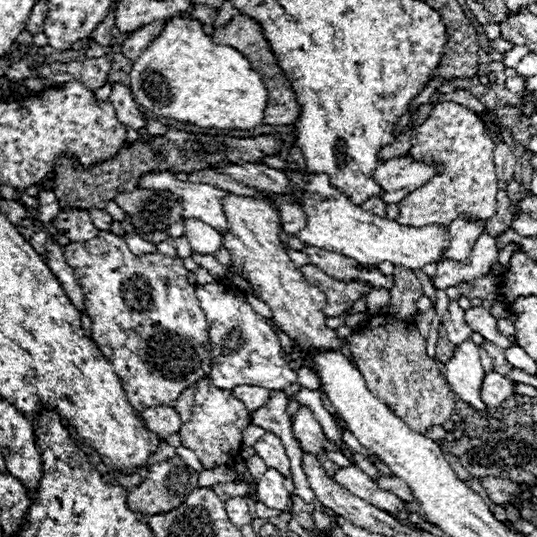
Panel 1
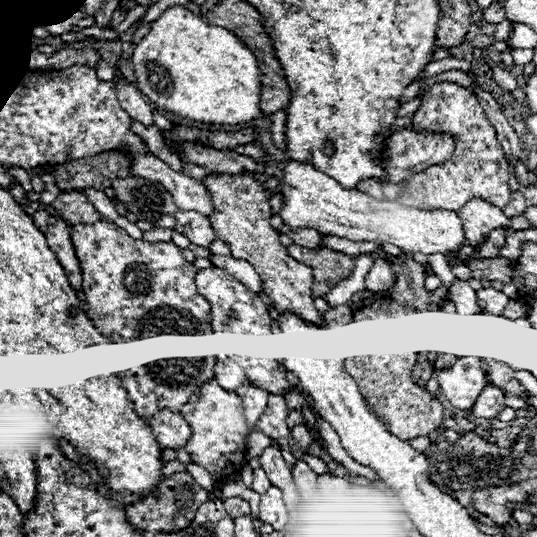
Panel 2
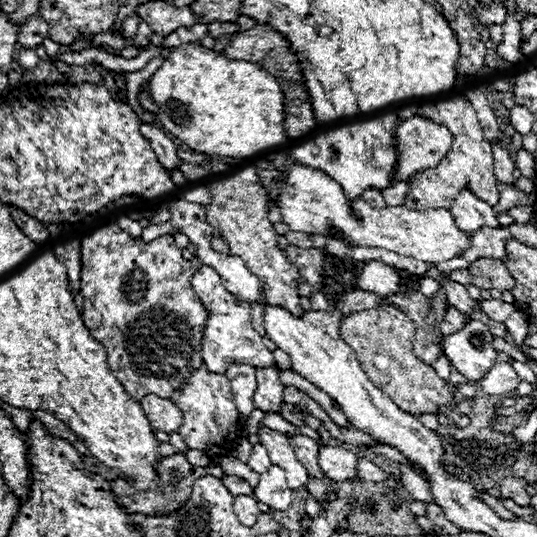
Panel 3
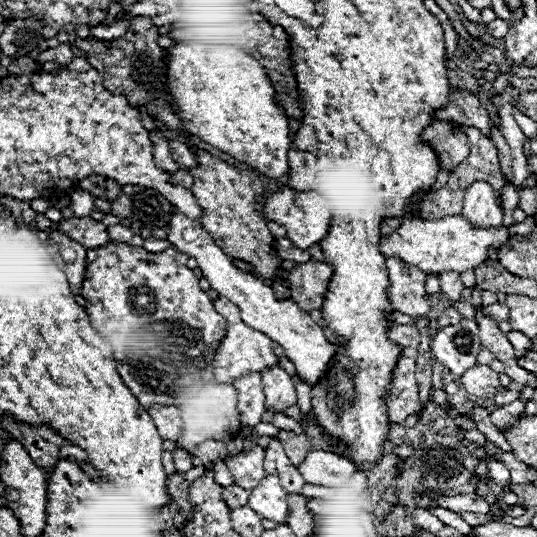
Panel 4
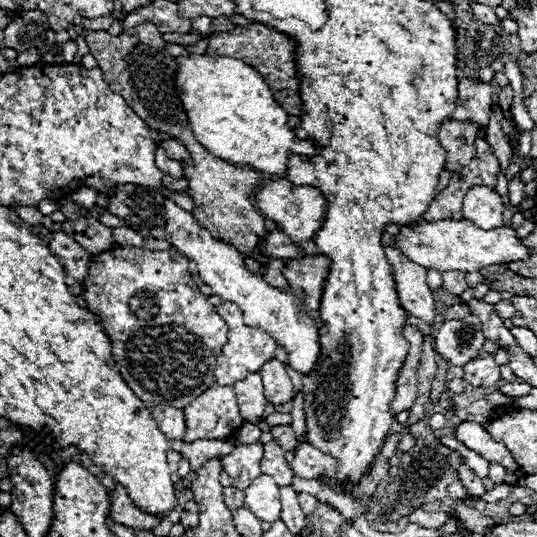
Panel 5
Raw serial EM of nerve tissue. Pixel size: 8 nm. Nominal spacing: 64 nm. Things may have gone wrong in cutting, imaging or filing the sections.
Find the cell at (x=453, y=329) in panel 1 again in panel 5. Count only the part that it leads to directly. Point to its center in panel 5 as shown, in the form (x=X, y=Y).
(x=455, y=282)

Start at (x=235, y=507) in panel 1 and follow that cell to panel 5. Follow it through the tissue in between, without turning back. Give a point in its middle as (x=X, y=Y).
(x=248, y=526)

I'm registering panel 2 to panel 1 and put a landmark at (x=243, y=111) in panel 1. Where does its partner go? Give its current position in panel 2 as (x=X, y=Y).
(x=235, y=97)

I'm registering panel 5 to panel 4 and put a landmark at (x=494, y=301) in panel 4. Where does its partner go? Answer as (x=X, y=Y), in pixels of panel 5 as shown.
(x=499, y=300)

